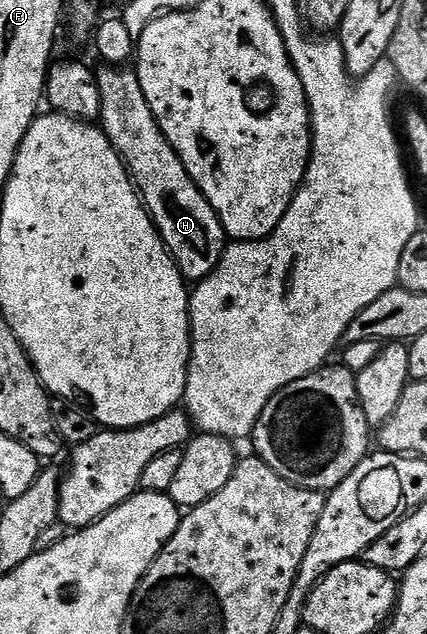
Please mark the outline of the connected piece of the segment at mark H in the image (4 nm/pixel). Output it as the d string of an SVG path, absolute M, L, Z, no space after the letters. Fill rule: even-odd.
M105 65L96 70L96 76L101 100L99 121L107 139L125 162L157 233L173 256L173 262L190 282L201 281L217 269L227 244L217 212L201 194L169 140L162 135L136 72L129 67Z

